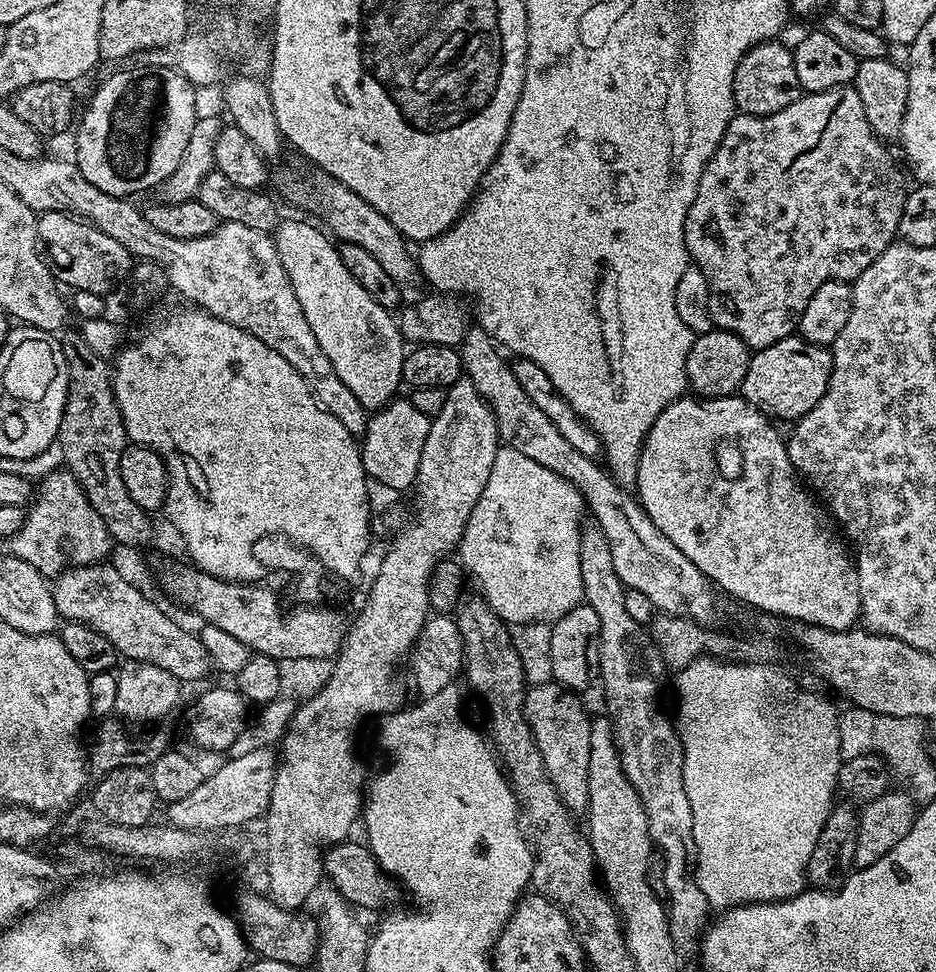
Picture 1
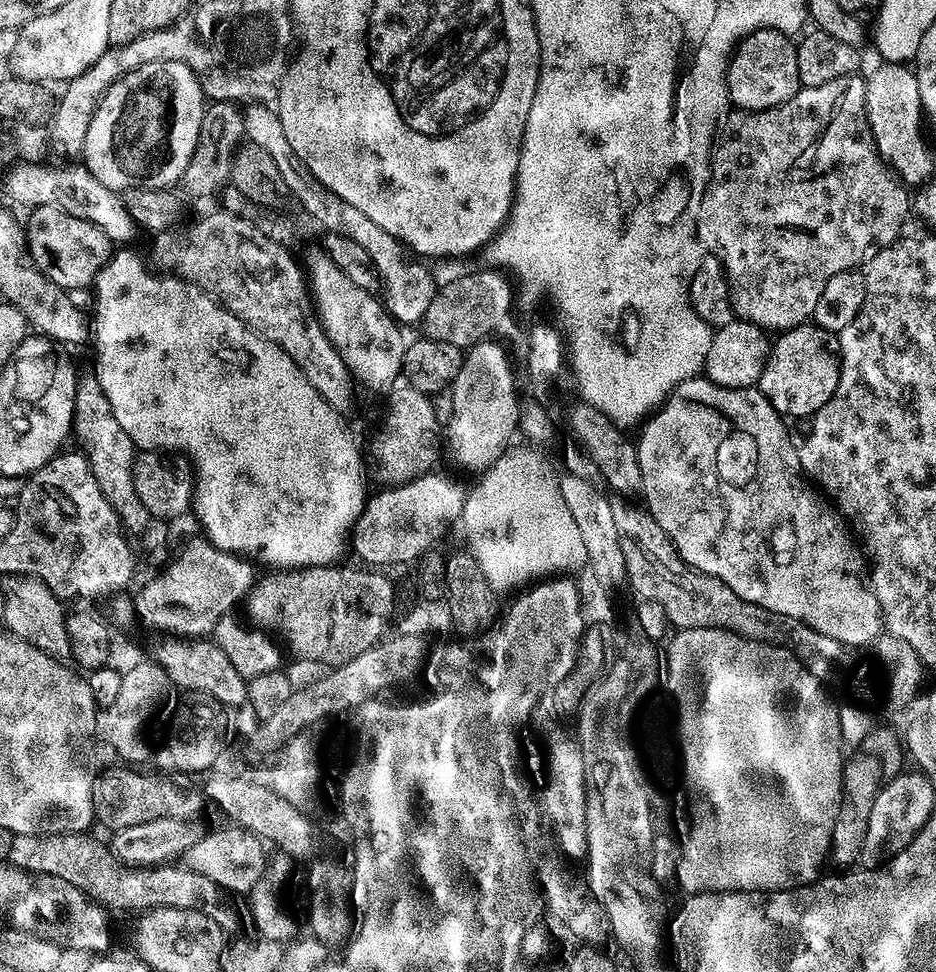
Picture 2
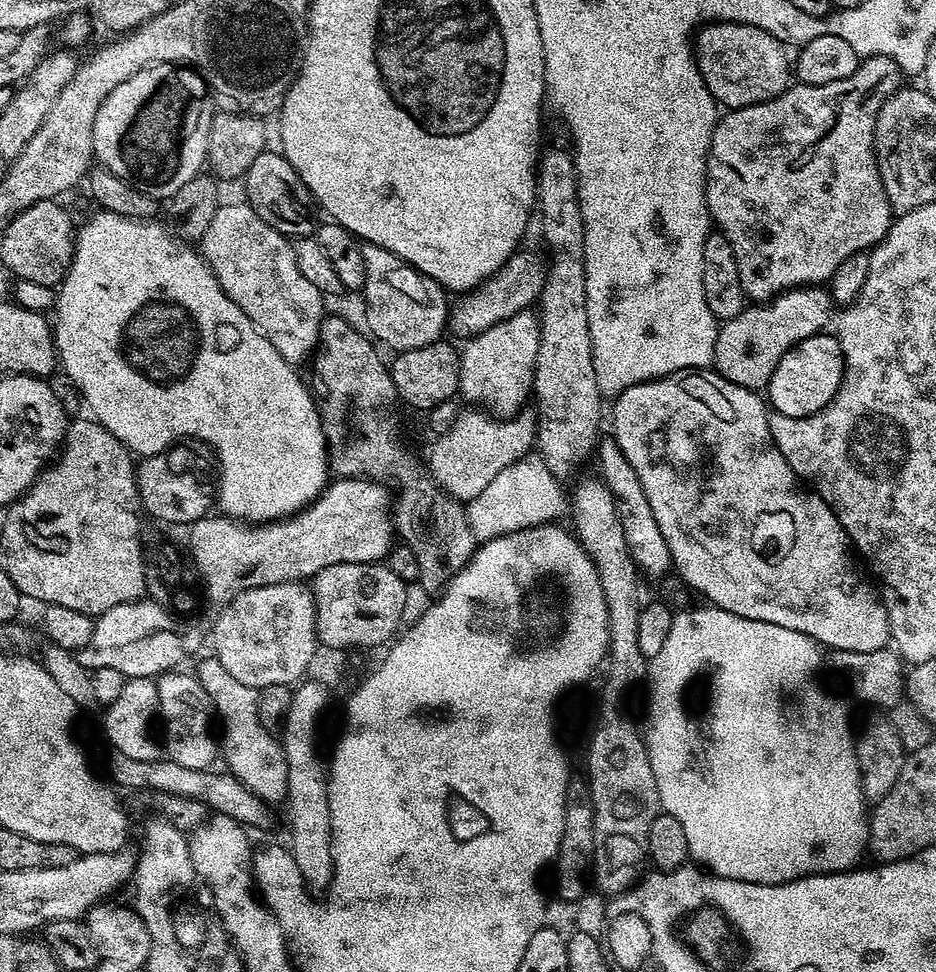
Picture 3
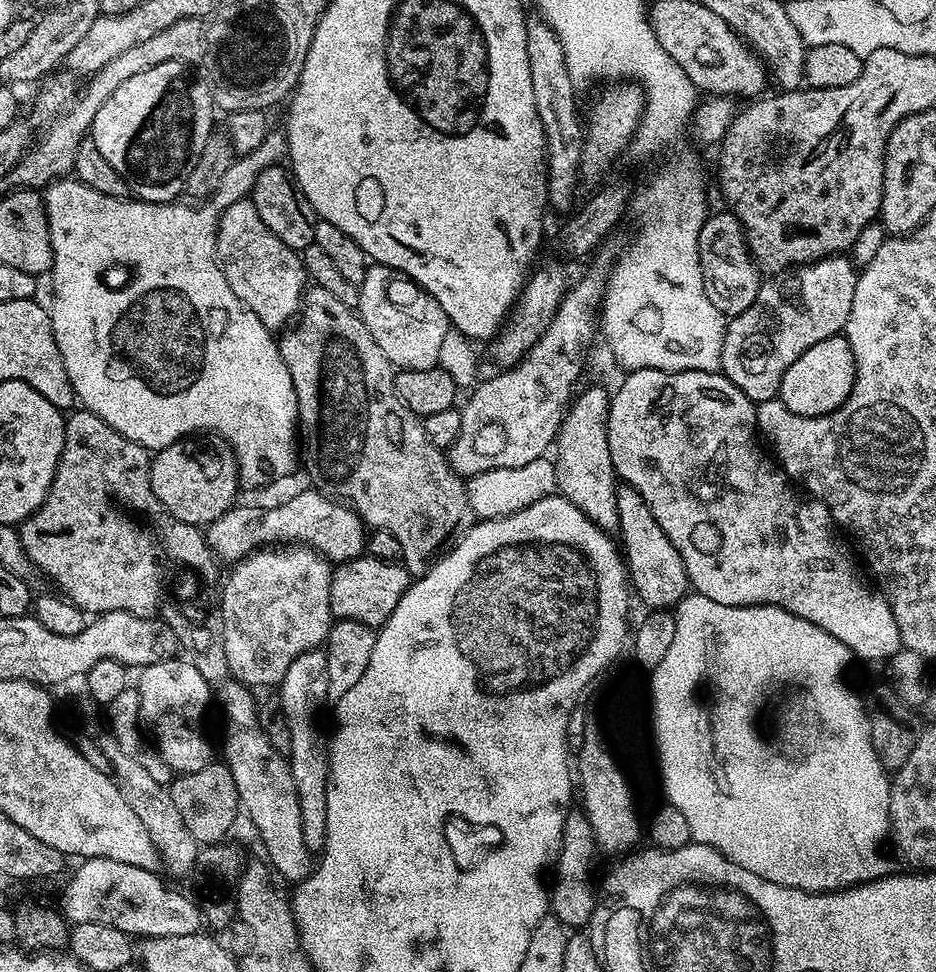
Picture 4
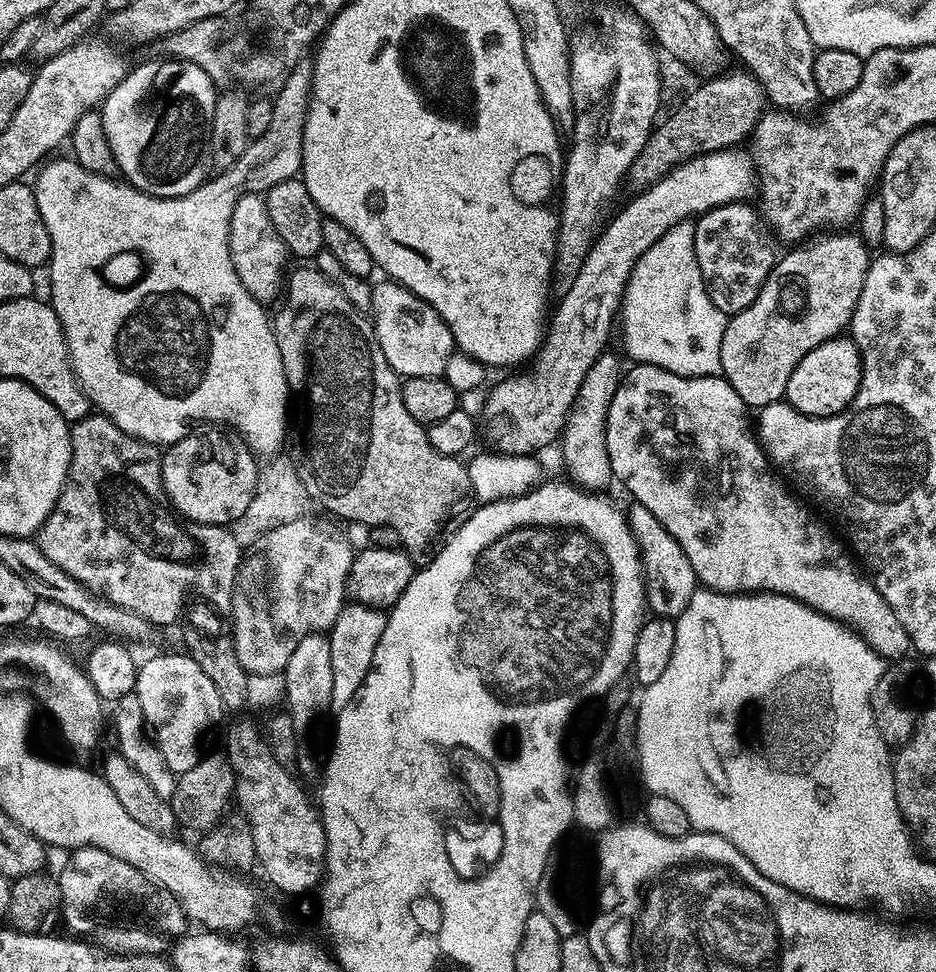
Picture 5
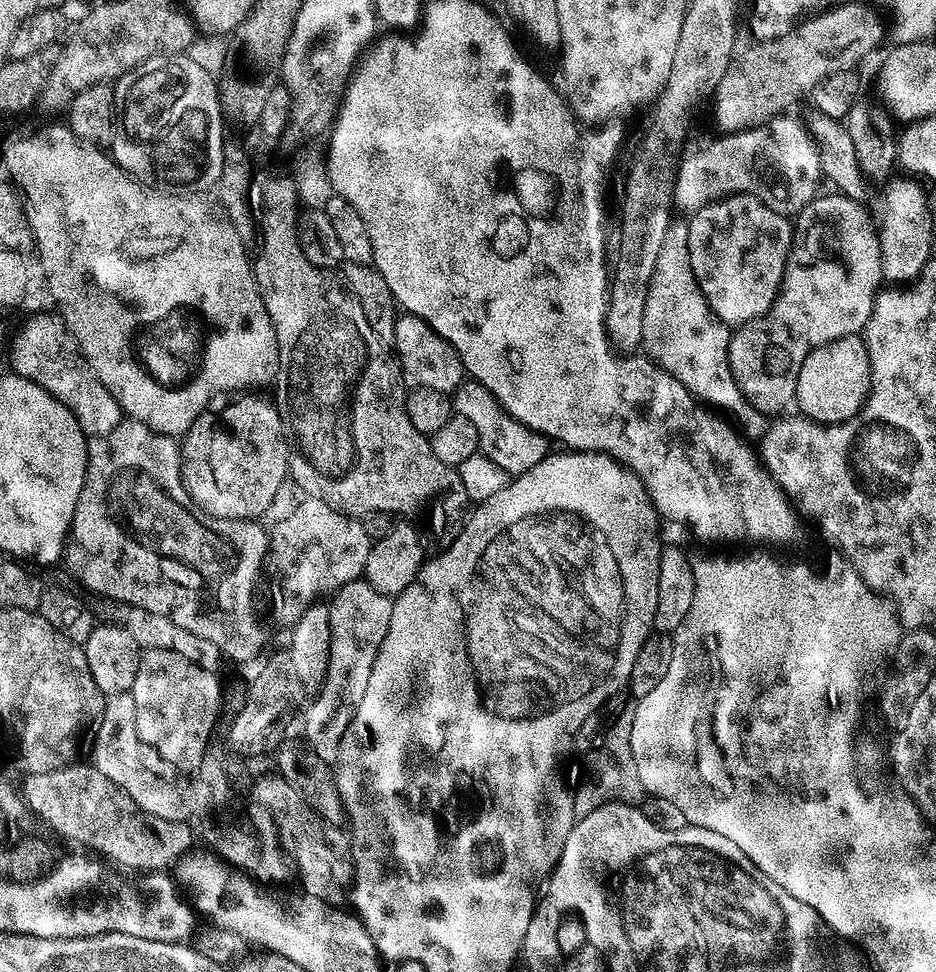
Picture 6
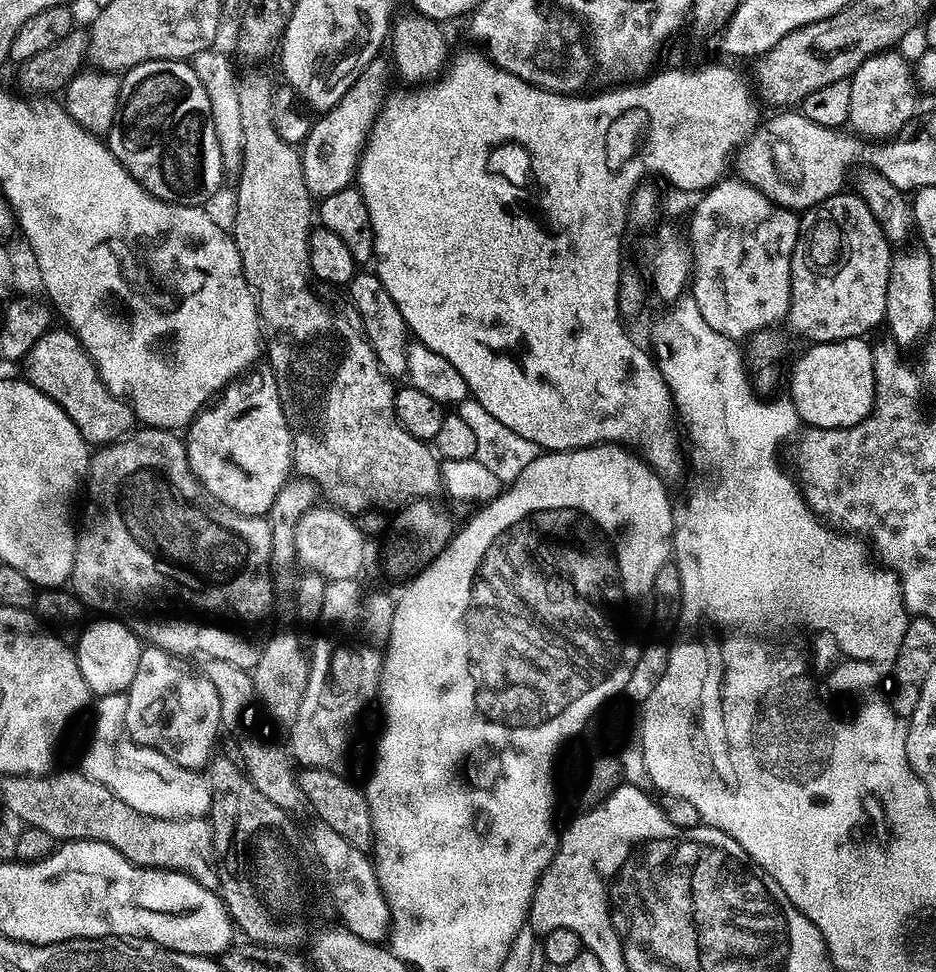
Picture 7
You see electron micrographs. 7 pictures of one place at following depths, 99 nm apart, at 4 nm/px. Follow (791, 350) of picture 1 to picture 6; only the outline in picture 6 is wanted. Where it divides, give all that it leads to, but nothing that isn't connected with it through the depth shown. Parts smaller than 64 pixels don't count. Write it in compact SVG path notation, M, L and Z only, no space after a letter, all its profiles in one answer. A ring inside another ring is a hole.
M857 334L838 338L829 344L818 346L813 352L799 364L796 371L796 399L795 403L800 404L799 411L810 420L816 420L820 424L841 424L854 414L864 404L864 399L868 397L868 375L870 374L870 362L868 361L868 351L864 345L863 335Z

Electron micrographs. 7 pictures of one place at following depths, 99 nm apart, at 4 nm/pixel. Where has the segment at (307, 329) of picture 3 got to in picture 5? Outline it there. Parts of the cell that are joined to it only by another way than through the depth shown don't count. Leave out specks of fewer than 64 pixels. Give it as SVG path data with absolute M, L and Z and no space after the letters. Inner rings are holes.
M245 192L243 196L239 196L236 200L234 214L230 218L230 238L228 239L228 245L230 246L230 258L234 262L234 270L242 282L242 286L246 286L246 290L250 290L250 294L254 299L268 302L268 299L275 294L279 286L281 289L282 279L286 274L284 268L286 249L282 238L278 238L278 230L274 230L274 222L270 222L270 214L266 210L264 196L261 193Z

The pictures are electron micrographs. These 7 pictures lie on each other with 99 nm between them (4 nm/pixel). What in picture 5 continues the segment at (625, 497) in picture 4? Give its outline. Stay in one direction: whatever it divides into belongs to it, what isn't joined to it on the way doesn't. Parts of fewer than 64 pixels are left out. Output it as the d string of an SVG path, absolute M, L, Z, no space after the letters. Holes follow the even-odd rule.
M633 503L627 509L628 525L632 527L632 533L636 539L636 545L640 551L640 561L644 567L644 594L646 597L646 608L651 615L679 618L682 610L690 606L690 598L698 591L698 581L694 574L694 566L690 566L690 558L682 554L682 546L646 510L646 506Z

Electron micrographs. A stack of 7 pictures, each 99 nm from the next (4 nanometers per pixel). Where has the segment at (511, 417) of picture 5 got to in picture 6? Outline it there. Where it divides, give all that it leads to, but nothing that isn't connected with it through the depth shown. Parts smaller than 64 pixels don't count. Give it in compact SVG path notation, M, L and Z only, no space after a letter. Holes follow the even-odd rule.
M792 114L772 117L770 126L759 124L757 128L717 135L713 144L685 155L676 170L675 207L691 214L713 200L745 195L758 198L783 216L792 218L799 214L816 199L816 187L822 184L820 151L807 127L788 115Z

